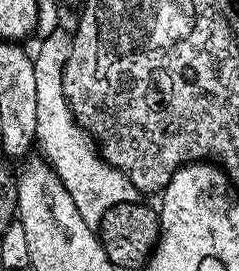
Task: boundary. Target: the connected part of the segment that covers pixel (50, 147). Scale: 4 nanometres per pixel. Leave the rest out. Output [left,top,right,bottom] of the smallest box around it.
[34,28,141,230]

